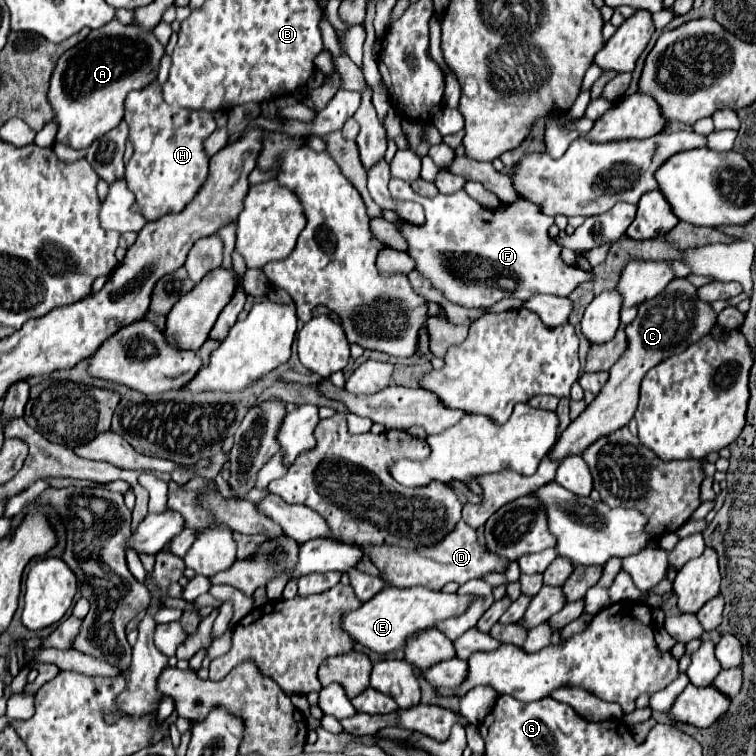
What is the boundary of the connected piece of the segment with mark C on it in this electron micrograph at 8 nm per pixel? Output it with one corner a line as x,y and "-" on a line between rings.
673,279
659,297
645,301
639,305
637,317
625,327
627,335
627,351
619,357
619,361
609,371
609,381
603,385
595,401
563,431
557,445
551,449
551,459
563,459
567,455
581,455
593,441
603,435
625,427
637,409
639,403
639,385
645,373
665,361
665,357
673,357
675,353
683,353
689,345
709,335
717,321
717,313
709,303
697,297
697,287
687,279

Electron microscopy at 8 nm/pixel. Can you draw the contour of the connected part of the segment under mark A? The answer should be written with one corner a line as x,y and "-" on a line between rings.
117,19
91,31
85,41
65,51
57,61
49,87
49,103
59,121
57,141
73,149
85,149
97,137
115,129
123,119
127,93
143,89
157,79
163,55
165,47
159,45
153,31
123,25

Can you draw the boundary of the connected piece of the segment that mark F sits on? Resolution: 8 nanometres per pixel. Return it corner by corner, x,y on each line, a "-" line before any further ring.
391,179
389,189
391,189
391,195
393,195
395,199
401,199
401,201
415,201
415,203
423,205
423,209
425,209
425,219
427,219
425,225
417,227
417,225
411,225
411,223
405,223
405,221
403,221
403,229
401,229
401,231
403,231
403,235
405,235
407,241
409,241
409,255
417,261
417,271
423,273
437,289
441,289
443,295
445,295
451,303
455,303
455,305
469,307
469,309
479,309
479,307
491,307
491,305
495,305
497,301
501,301
501,299
505,299
505,297
515,297
515,299
523,299
523,301
529,299
529,297
533,297
533,295
569,297
571,291
573,291
579,283
585,283
585,281
591,281
591,279
593,279
593,273
591,273
591,271
575,269
575,267
569,267
569,265
563,263
563,259
561,259
561,245
555,243
555,241
547,235
547,229
554,224
554,218
543,215
543,213
539,211
539,207
535,207
535,205
531,205
531,203
515,201
513,205
507,205
507,207
503,207
503,209
485,209
485,207
481,207
475,199
471,199
463,189
457,191
457,193
453,193
453,195
441,195
441,193
439,193
437,197
427,199
427,197
417,195
417,193
411,189
411,185
409,185
407,181
401,181
401,179

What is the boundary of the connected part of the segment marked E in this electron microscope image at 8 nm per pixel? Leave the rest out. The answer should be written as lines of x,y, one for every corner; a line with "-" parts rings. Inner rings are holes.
385,587
379,595
361,603
359,609
349,611
341,617
343,631
357,643
369,647
373,653
385,655
389,651
405,647
405,639
417,631
433,627
437,621
443,621
451,615
461,615
473,597
459,597
457,593
431,591
427,587

